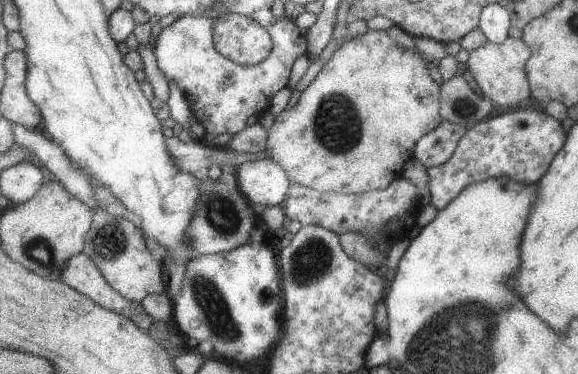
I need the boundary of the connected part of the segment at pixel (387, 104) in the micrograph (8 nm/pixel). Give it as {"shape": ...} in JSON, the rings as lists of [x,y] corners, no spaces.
{"shape":[[[368,29],[365,34],[352,39],[345,39],[333,53],[332,57],[321,67],[317,76],[300,95],[297,104],[291,108],[285,108],[275,118],[273,126],[269,129],[267,151],[288,172],[289,178],[294,184],[300,184],[321,192],[338,192],[339,194],[361,194],[362,192],[385,190],[396,178],[402,177],[404,163],[408,159],[414,159],[415,147],[424,135],[429,134],[440,123],[438,115],[438,85],[430,79],[428,62],[423,59],[420,51],[406,49],[399,45],[388,35],[388,31]]]}

